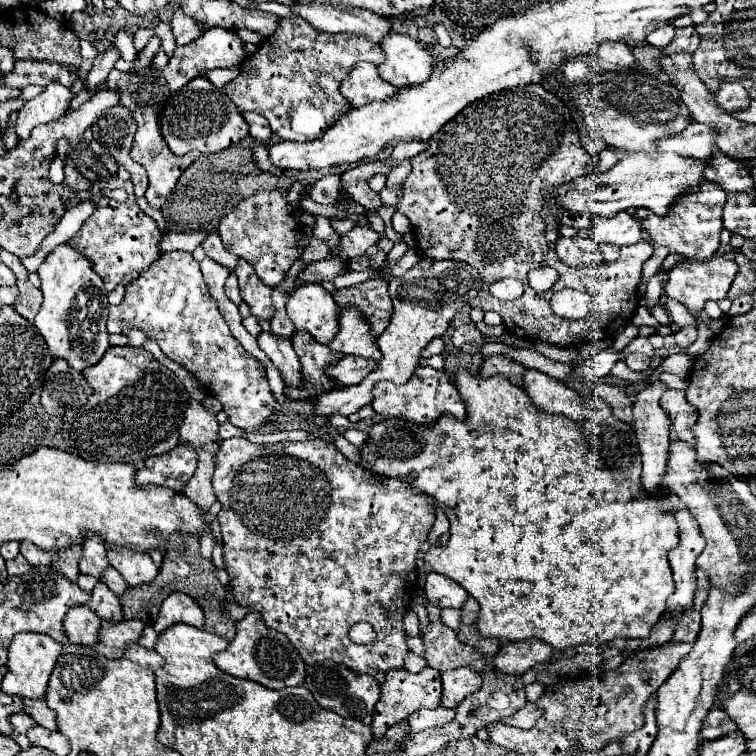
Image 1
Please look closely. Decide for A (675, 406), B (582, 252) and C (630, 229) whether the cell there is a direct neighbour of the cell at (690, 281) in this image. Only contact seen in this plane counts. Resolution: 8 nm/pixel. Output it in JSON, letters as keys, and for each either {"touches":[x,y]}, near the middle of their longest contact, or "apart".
{"A":"apart","B":"apart","C":"apart"}

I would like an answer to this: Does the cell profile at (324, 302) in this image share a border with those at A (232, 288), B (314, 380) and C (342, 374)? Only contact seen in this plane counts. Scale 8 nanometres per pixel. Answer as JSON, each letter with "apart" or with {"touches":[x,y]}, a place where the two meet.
{"A":"apart","B":{"touches":[312,336]},"C":"apart"}

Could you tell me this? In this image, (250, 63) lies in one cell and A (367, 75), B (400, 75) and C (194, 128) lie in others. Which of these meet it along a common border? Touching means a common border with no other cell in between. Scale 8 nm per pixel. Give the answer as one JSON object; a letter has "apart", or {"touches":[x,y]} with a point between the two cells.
{"A":{"touches":[346,76]},"B":{"touches":[382,54]},"C":{"touches":[231,100]}}

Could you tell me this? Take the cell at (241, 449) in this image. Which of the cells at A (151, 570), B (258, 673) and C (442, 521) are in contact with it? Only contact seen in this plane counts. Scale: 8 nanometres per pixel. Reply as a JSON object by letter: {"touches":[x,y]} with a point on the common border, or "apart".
{"A":"apart","B":{"touches":[280,632]},"C":{"touches":[433,522]}}

